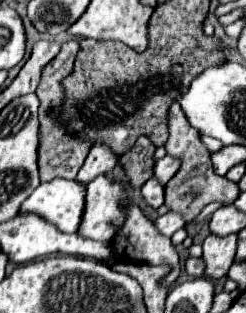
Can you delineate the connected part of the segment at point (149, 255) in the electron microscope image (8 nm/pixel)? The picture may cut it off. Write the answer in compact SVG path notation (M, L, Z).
M138 205L128 207L128 219L114 237L114 249L116 257L132 257L128 259L132 263L138 263L138 257L142 257L142 263L148 265L172 265L170 275L162 281L164 285L174 283L180 273L178 253L172 241L156 231Z

